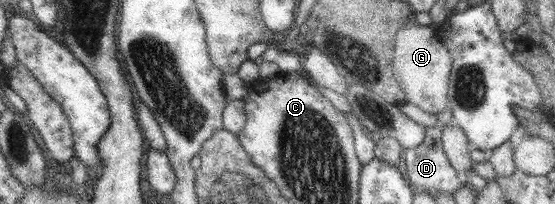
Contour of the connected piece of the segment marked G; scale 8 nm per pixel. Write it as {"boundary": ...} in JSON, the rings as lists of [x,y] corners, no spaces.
{"boundary":[[[411,19],[406,26],[400,28],[395,36],[391,69],[395,81],[404,93],[404,102],[411,103],[432,115],[448,107],[446,92],[451,61],[446,47],[436,33],[435,26],[418,26]]]}

